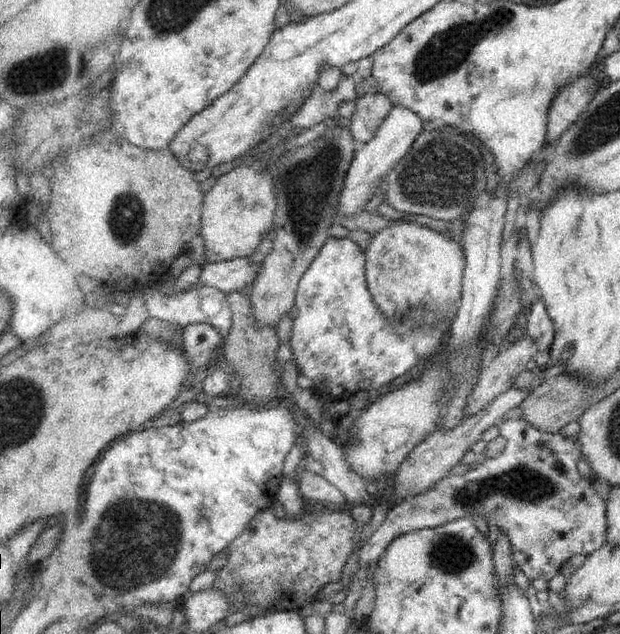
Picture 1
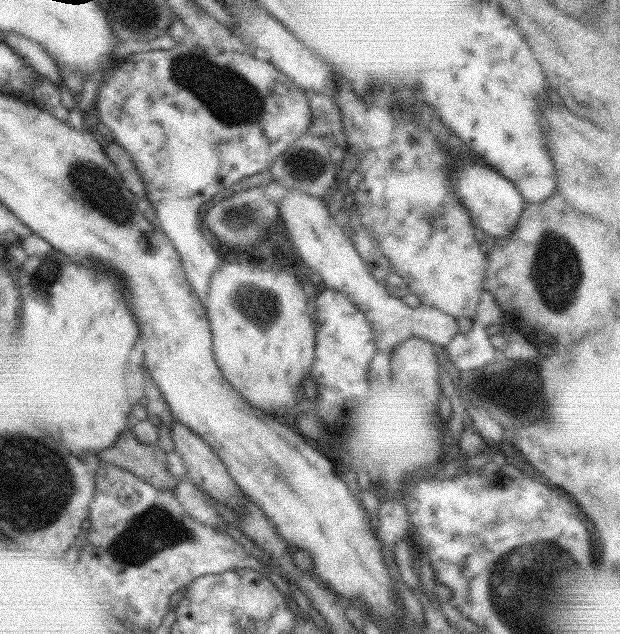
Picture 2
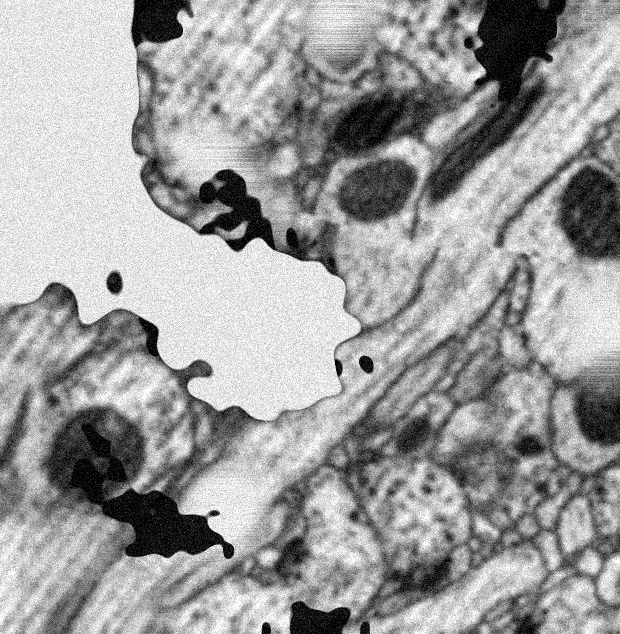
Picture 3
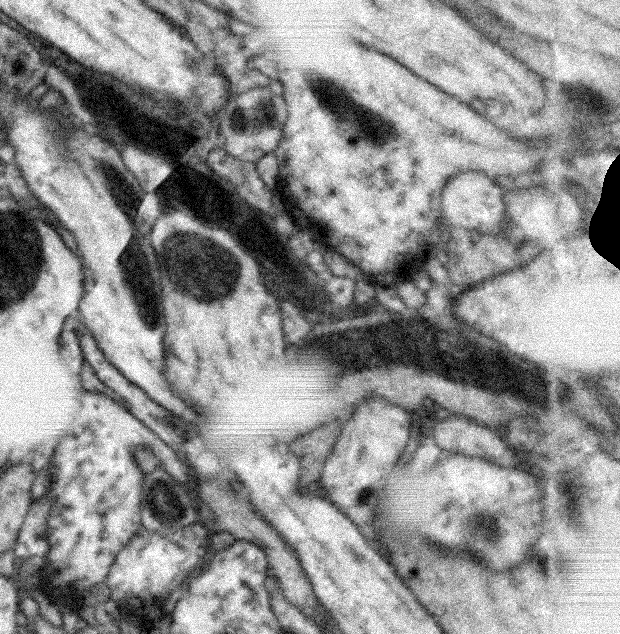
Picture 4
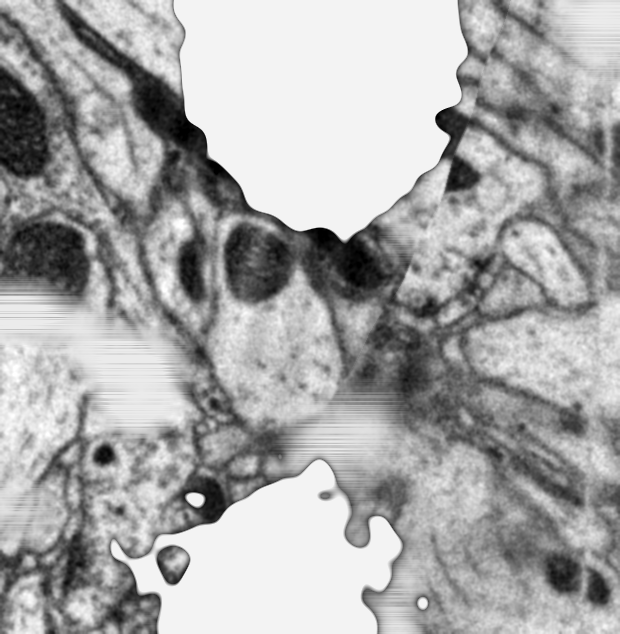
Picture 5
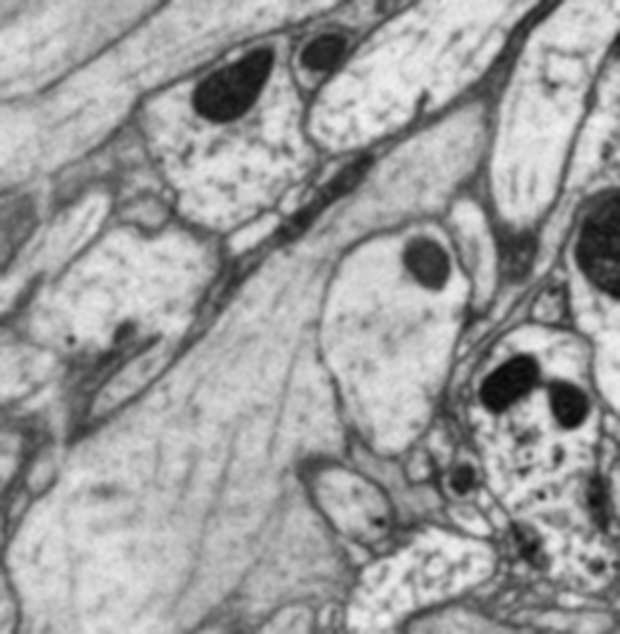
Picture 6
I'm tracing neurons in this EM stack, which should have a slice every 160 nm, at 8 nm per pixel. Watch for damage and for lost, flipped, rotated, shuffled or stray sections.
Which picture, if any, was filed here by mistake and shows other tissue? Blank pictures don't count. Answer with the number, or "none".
none

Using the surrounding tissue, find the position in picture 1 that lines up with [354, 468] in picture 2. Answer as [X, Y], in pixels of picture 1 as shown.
[324, 419]

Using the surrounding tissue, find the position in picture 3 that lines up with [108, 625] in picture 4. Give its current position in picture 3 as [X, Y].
[467, 565]

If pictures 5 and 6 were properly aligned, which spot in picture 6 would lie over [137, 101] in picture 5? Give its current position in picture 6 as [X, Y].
[521, 62]

